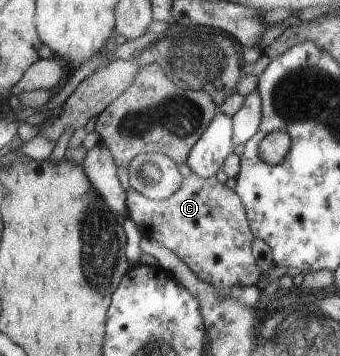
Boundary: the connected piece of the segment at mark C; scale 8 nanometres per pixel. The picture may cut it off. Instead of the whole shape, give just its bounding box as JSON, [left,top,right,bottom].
[126,173,259,287]

